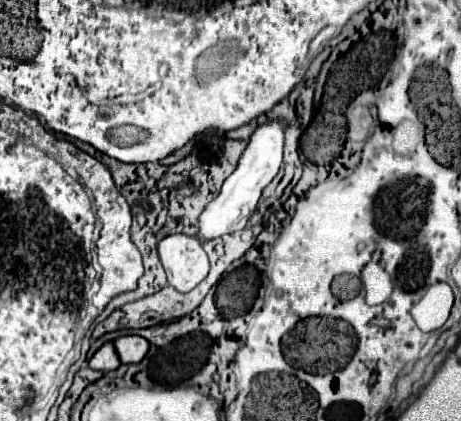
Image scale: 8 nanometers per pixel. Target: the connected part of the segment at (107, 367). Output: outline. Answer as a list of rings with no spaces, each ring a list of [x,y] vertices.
[[[107,342],[105,346],[101,346],[93,358],[89,360],[89,366],[91,370],[101,370],[101,372],[111,372],[111,370],[117,370],[119,368],[119,358],[115,358],[115,348],[111,342]]]

